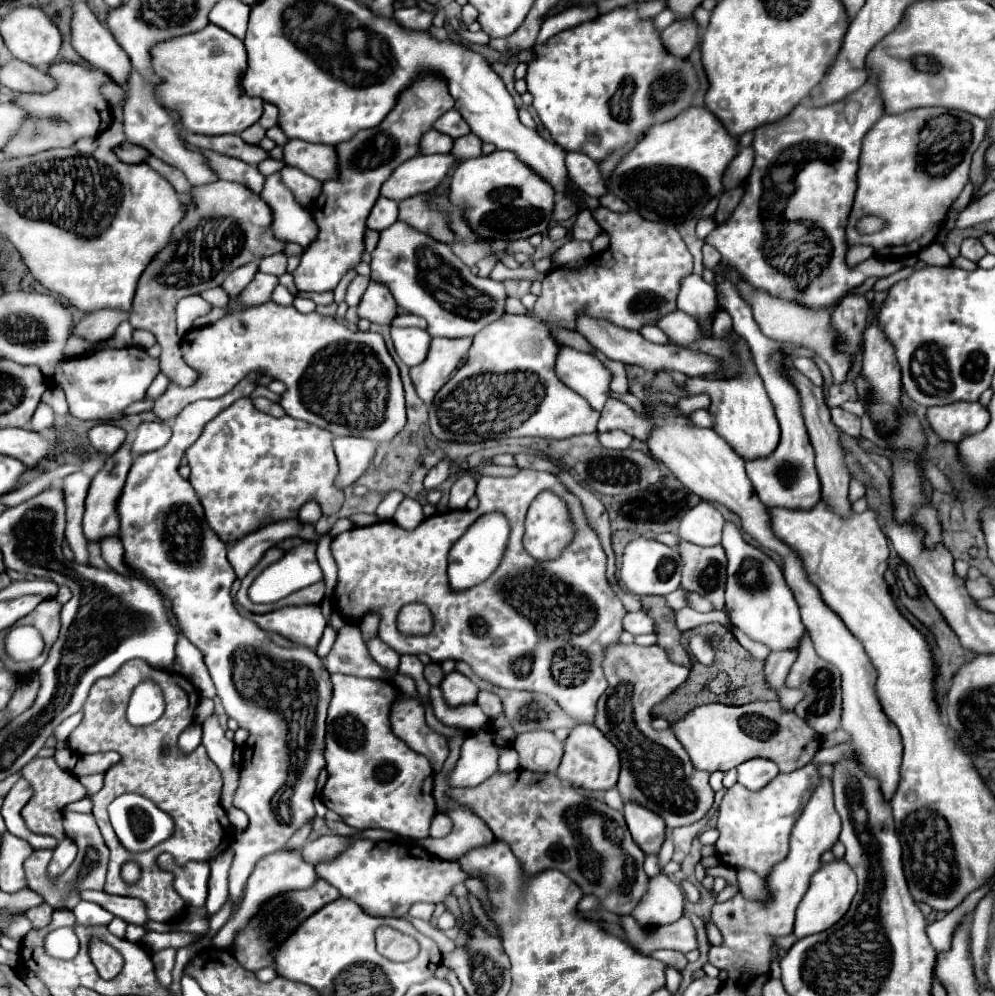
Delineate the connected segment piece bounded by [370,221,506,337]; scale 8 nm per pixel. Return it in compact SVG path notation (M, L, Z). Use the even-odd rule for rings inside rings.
M396 221L380 231L380 241L372 251L370 277L388 285L400 309L420 315L428 321L432 337L474 337L480 329L496 321L504 313L504 285L472 275L470 267L454 255L452 245L444 245L428 233L420 233L404 221Z

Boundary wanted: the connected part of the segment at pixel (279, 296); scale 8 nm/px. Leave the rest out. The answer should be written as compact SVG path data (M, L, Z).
M278 285L278 287L274 289L274 293L272 293L272 301L276 301L278 305L292 305L294 295L290 295L284 285Z

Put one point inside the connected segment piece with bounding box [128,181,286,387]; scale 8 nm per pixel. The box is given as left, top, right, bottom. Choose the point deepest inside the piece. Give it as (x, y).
(224, 226)

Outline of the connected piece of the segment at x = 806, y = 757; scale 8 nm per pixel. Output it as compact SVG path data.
M778 701L748 703L740 707L728 707L722 703L700 705L680 719L670 721L670 729L684 745L692 765L708 773L730 771L732 767L738 767L740 763L754 757L772 759L780 767L780 773L790 773L810 763L812 755L820 747L818 733L794 713L782 711Z

